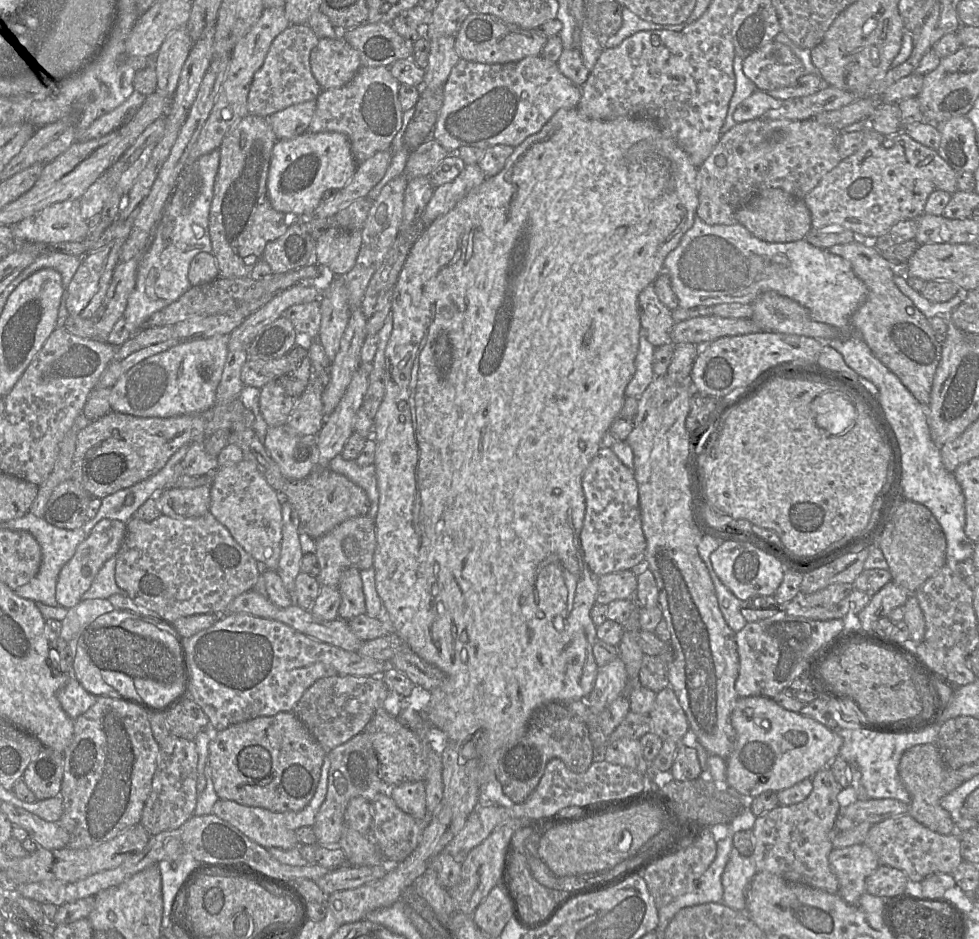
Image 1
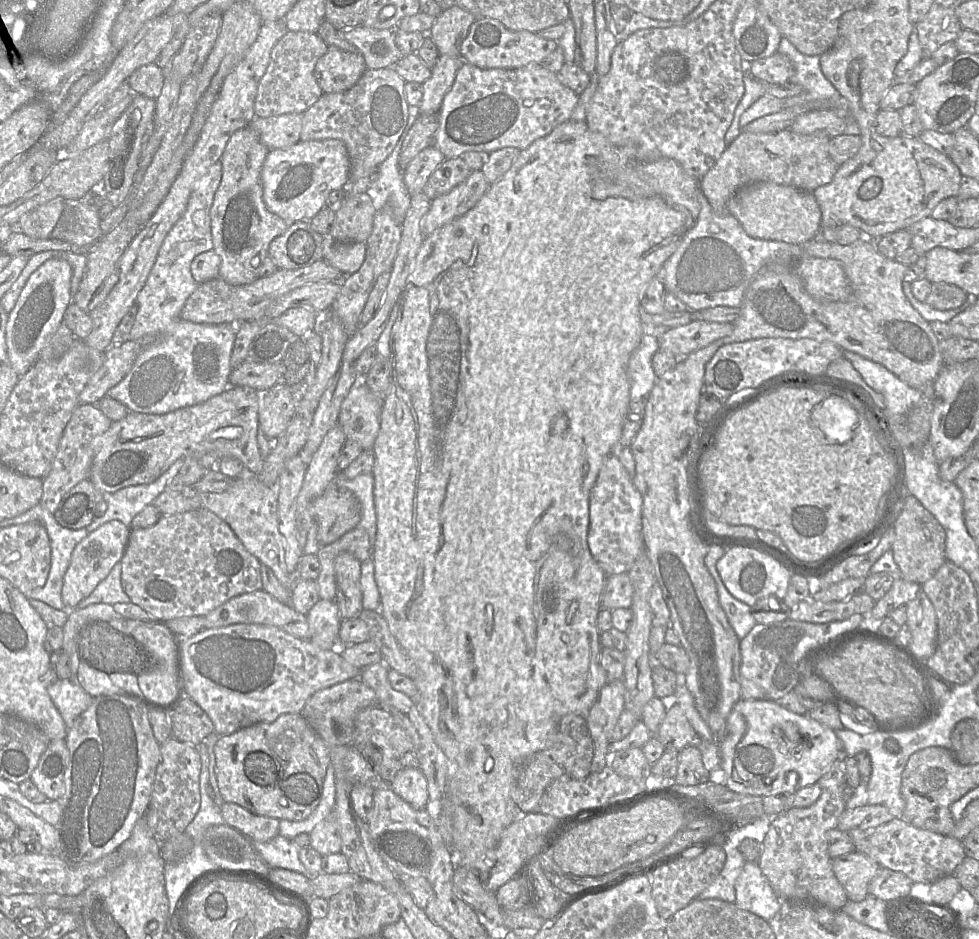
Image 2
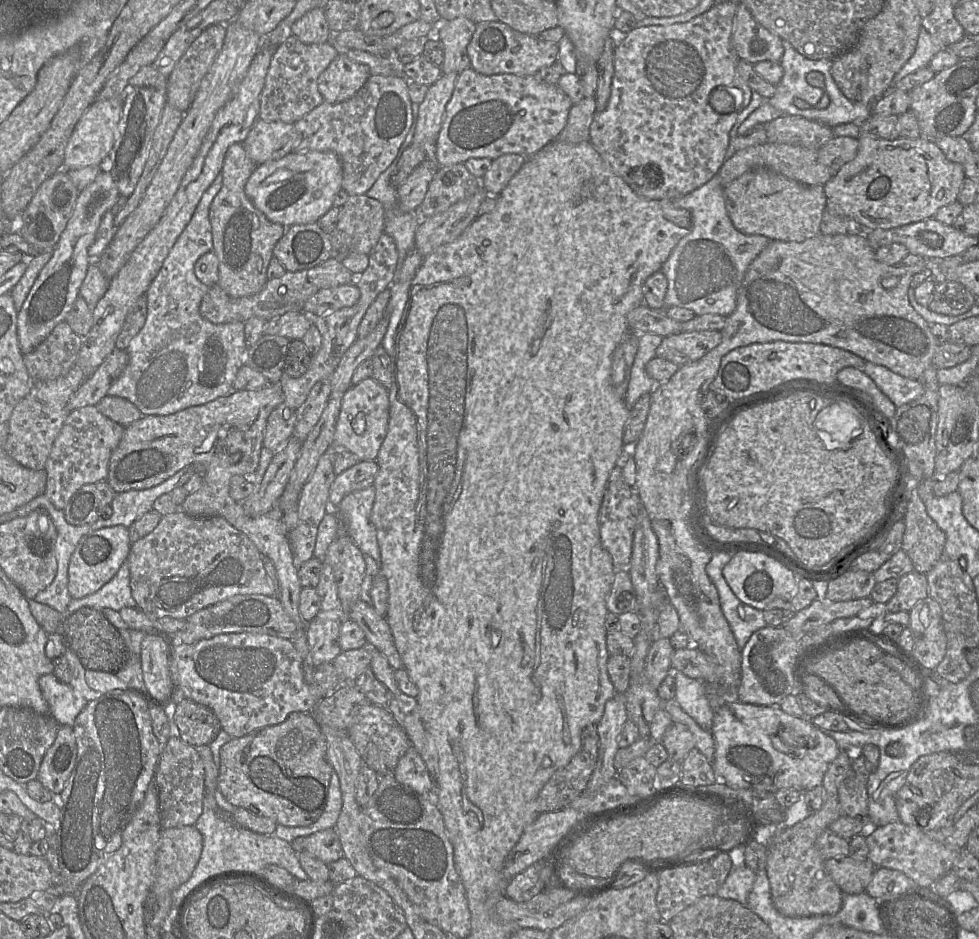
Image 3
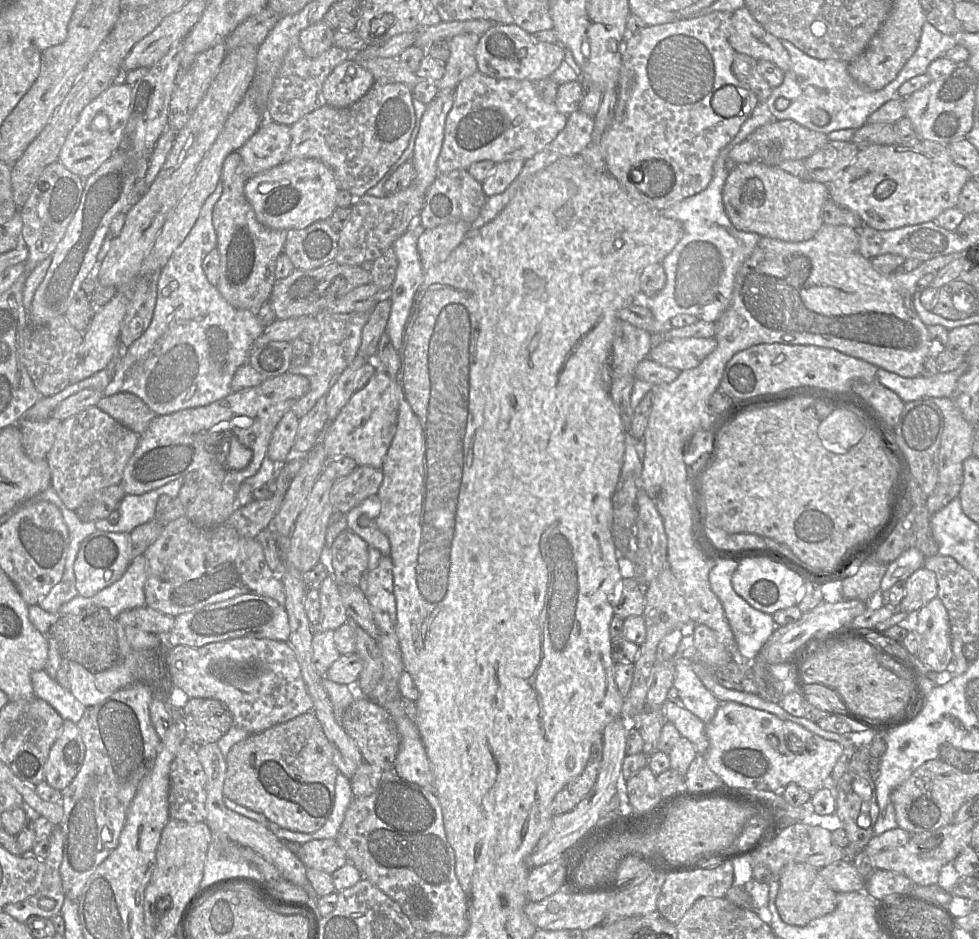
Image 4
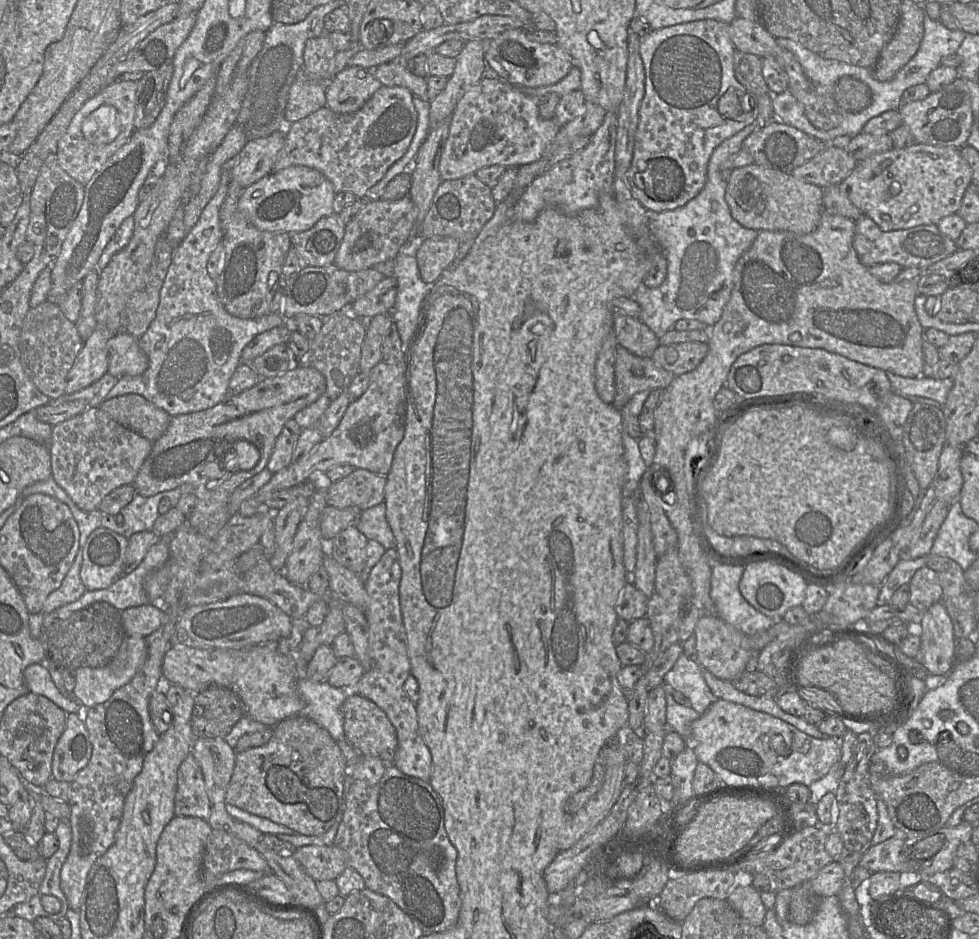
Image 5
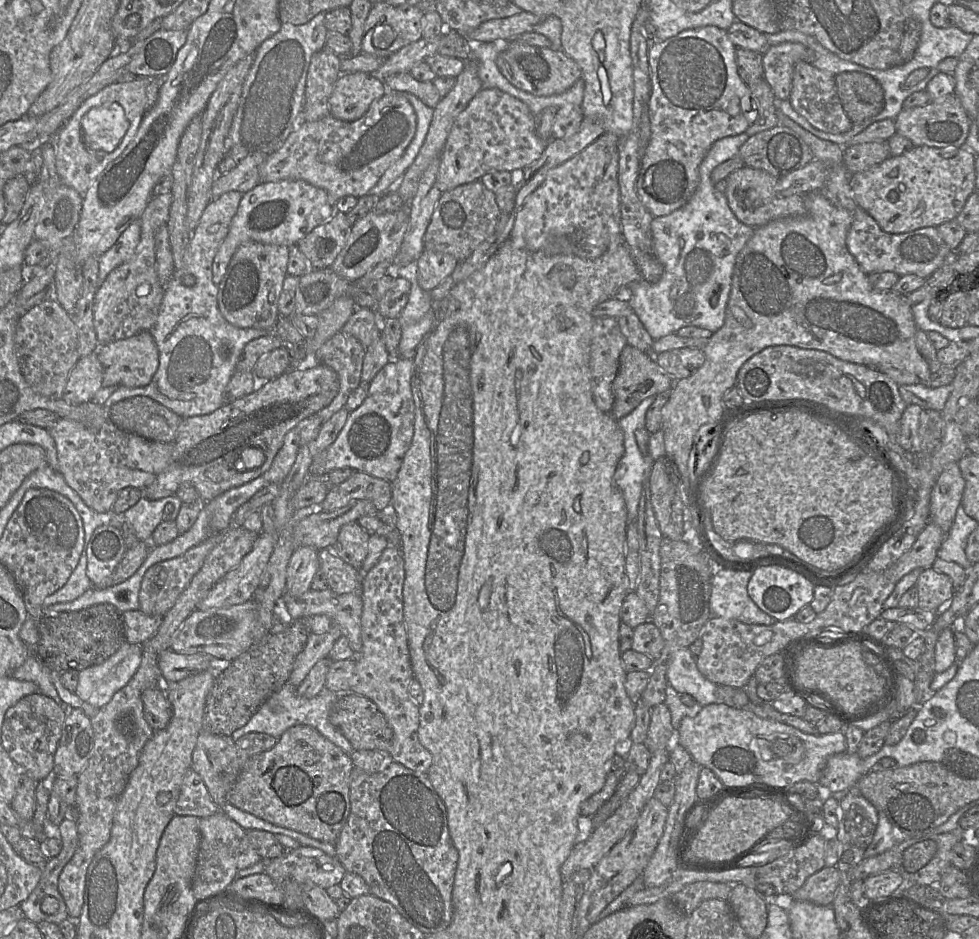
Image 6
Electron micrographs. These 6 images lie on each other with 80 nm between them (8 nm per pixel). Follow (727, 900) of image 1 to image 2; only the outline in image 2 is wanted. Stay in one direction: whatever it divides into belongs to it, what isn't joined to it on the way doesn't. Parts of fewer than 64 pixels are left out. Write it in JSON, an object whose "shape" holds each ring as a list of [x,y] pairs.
{"shape":[[[746,861],[735,883],[735,904],[767,922],[780,914],[782,900],[757,863]]]}

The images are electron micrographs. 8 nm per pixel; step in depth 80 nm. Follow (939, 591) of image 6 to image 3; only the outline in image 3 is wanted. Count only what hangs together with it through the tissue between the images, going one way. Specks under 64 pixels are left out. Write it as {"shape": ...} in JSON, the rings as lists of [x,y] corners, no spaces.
{"shape":[[[911,572],[898,579],[895,595],[886,603],[886,612],[909,612],[919,601],[928,597],[926,574]]]}

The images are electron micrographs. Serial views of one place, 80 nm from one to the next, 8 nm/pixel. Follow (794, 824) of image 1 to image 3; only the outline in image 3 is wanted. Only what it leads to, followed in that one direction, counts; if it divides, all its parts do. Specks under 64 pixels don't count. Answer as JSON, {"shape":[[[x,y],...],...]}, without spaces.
{"shape":[[[841,751],[829,764],[823,777],[822,786],[826,791],[826,799],[822,807],[795,825],[784,828],[767,846],[765,870],[770,883],[772,902],[783,916],[795,918],[834,915],[842,907],[843,892],[828,875],[825,869],[826,860],[817,849],[816,841],[820,834],[841,816],[838,787],[851,768],[851,764],[852,759],[848,753]]]}

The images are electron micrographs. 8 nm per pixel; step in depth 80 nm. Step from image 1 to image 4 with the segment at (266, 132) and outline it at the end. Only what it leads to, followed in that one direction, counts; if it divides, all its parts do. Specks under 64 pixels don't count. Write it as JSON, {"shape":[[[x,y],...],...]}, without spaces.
{"shape":[[[239,151],[230,153],[223,164],[222,176],[223,192],[213,209],[213,224],[217,235],[216,248],[220,253],[220,277],[217,284],[222,297],[237,309],[256,312],[268,302],[275,281],[275,267],[277,258],[283,253],[287,230],[271,229],[263,225],[245,197],[244,188],[249,179],[244,172]]]}

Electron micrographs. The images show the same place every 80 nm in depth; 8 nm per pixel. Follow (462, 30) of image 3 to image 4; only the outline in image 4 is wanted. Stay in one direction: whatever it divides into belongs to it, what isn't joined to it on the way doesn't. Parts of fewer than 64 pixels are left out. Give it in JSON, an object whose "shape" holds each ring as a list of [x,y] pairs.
{"shape":[[[460,34],[448,39],[449,59],[445,62],[445,73],[438,81],[439,90],[455,90],[466,77],[478,71],[475,50],[480,36]]]}

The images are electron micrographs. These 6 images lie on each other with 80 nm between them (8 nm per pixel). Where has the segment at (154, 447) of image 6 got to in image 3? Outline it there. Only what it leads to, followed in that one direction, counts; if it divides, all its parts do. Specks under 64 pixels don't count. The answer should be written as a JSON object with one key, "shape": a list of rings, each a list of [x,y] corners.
{"shape":[[[95,405],[74,409],[67,416],[52,446],[46,462],[45,495],[59,510],[63,510],[83,485],[106,481],[112,452],[118,446],[125,427],[103,415]]]}

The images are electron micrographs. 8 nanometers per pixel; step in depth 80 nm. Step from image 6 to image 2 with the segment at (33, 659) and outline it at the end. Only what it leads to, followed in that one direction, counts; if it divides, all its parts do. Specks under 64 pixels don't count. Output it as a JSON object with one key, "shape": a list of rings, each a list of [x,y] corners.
{"shape":[[[58,679],[48,687],[48,694],[68,728],[93,703],[95,697],[70,679]]]}

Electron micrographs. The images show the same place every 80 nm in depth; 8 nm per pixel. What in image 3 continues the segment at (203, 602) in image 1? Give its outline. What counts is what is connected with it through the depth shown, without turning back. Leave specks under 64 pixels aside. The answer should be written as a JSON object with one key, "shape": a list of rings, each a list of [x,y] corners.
{"shape":[[[183,511],[162,516],[157,527],[131,544],[128,557],[130,587],[138,609],[147,616],[186,619],[188,616],[236,595],[278,596],[254,543],[222,516],[195,517]]]}

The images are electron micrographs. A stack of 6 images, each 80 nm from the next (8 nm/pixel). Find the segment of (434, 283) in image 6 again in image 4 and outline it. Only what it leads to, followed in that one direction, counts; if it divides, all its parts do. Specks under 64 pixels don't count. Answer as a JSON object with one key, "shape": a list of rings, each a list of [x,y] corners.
{"shape":[[[459,221],[424,230],[417,240],[424,273],[444,262],[462,243],[472,225]]]}

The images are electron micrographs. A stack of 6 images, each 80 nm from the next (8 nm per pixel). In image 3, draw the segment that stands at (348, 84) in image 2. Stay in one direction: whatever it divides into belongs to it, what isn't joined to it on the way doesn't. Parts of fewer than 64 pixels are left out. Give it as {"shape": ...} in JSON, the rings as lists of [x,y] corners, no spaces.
{"shape":[[[339,54],[318,77],[318,88],[324,100],[339,103],[353,97],[370,77],[367,65]]]}

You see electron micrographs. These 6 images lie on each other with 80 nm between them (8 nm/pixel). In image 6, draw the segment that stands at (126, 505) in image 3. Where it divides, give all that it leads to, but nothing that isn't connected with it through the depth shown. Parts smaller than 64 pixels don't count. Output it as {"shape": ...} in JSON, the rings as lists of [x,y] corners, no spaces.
{"shape":[[[174,494],[159,500],[142,497],[134,506],[123,512],[125,522],[129,524],[139,540],[154,546],[152,535],[156,527],[163,521],[162,515],[166,504],[172,503],[174,511],[179,513],[182,505],[180,498]]]}

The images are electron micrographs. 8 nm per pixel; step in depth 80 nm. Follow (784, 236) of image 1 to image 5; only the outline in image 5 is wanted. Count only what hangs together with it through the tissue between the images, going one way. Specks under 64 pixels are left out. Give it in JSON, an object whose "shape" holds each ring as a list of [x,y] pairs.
{"shape":[[[752,163],[735,168],[726,183],[725,200],[734,220],[756,231],[787,231],[799,235],[811,233],[819,224],[823,204],[823,188],[785,173]]]}

